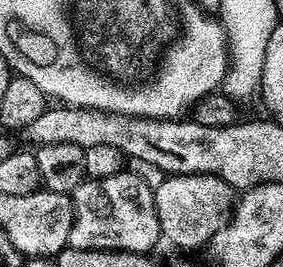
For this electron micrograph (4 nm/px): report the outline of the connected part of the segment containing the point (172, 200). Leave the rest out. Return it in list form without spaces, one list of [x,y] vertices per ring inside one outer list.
[[[206,174],[167,175],[156,184],[154,201],[165,243],[178,248],[202,248],[230,224],[236,212],[236,189],[228,182]]]

